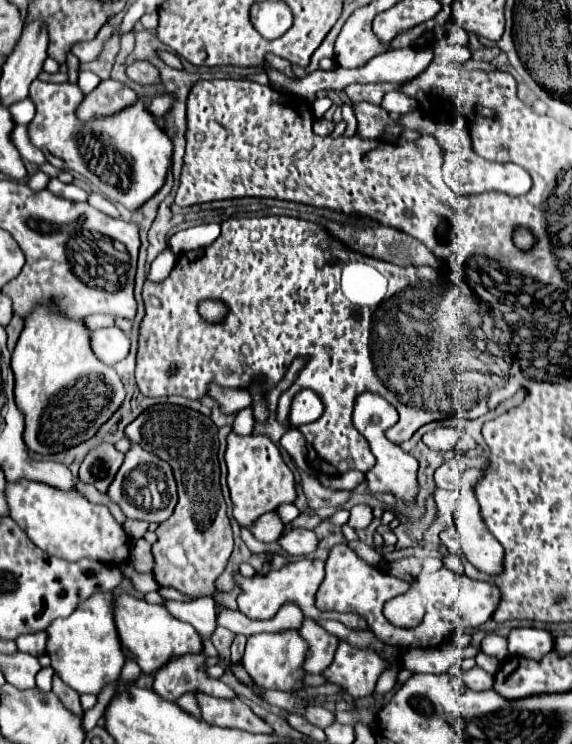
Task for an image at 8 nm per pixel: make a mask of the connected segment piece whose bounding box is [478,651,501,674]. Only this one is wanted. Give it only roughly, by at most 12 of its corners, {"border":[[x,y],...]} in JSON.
{"border":[[482,651],[480,667],[491,674],[496,674],[501,663]]}

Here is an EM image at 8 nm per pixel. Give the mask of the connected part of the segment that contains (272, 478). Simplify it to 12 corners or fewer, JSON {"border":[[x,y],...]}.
{"border":[[229,434],[233,516],[251,528],[297,500],[267,436]]}

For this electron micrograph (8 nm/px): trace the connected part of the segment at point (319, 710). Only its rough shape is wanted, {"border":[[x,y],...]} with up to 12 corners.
{"border":[[309,706],[305,712],[311,724],[327,728],[335,714],[323,706]]}

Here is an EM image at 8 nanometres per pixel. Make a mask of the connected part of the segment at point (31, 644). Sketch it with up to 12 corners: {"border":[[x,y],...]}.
{"border":[[47,632],[19,636],[19,652],[35,658],[45,654]]}

